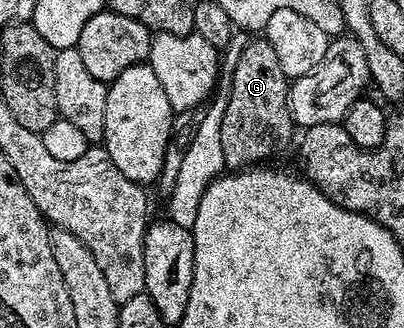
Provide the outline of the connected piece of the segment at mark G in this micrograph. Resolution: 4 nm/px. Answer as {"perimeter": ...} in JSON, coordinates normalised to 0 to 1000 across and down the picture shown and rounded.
{"perimeter":[[[629,116],[589,159],[564,259],[564,317],[545,387],[547,454],[562,515],[597,518],[658,494],[668,473],[733,402],[718,360],[718,256],[693,213],[683,152],[653,116]]]}

